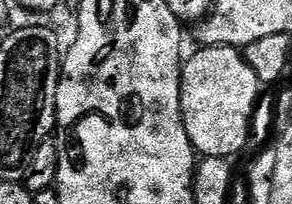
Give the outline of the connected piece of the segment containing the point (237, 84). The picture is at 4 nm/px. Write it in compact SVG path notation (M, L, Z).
M205 46L197 49L192 59L183 63L180 71L180 111L190 136L192 149L204 158L231 159L248 142L248 125L252 122L252 109L262 84L254 76L250 64L246 64L243 53L234 46Z

